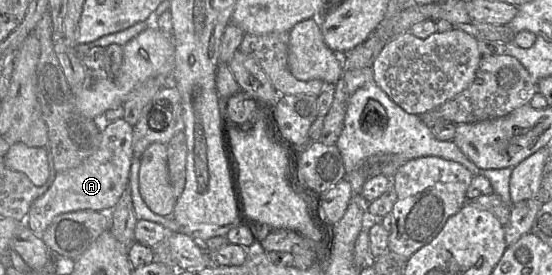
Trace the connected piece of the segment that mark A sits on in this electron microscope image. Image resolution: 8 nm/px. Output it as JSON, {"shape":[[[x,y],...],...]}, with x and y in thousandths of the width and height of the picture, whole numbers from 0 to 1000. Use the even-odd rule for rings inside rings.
{"shape":[[[223,429],[185,444],[183,513],[176,549],[139,611],[103,625],[91,684],[54,753],[45,815],[74,865],[96,796],[114,775],[143,764],[197,771],[234,684],[234,636],[243,575],[239,542],[241,458]]]}

